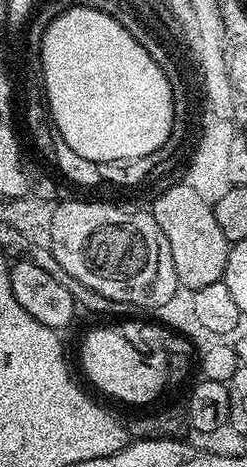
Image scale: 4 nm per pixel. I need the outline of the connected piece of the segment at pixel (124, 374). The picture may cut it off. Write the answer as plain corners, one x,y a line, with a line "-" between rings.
98,327
95,331
90,331
82,339
82,367
86,370
86,375
103,391
106,395
111,395
114,399
119,399
122,403
150,403
162,391
162,386
167,386
168,371
165,366
157,367
154,363
149,363
147,356
136,345
131,345
129,341
124,341
121,330
110,327

